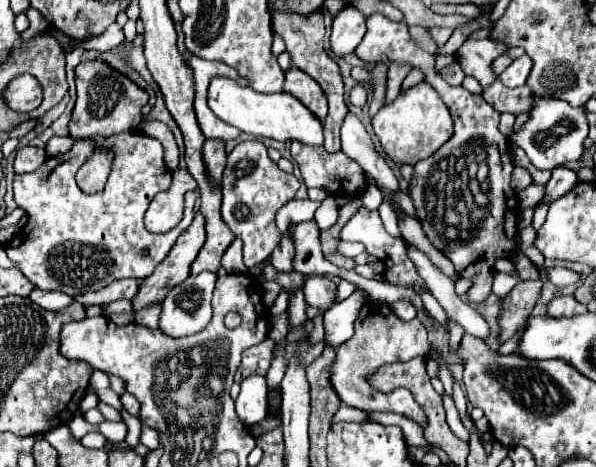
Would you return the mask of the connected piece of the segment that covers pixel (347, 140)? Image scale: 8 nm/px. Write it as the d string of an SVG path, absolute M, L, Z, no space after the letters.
M351 110L347 112L341 126L341 152L347 154L351 160L355 160L373 178L373 184L381 190L383 200L393 206L397 220L401 220L405 212L395 202L395 194L399 192L399 182L393 170L387 166L385 158L375 150L371 136L363 128L361 120Z

